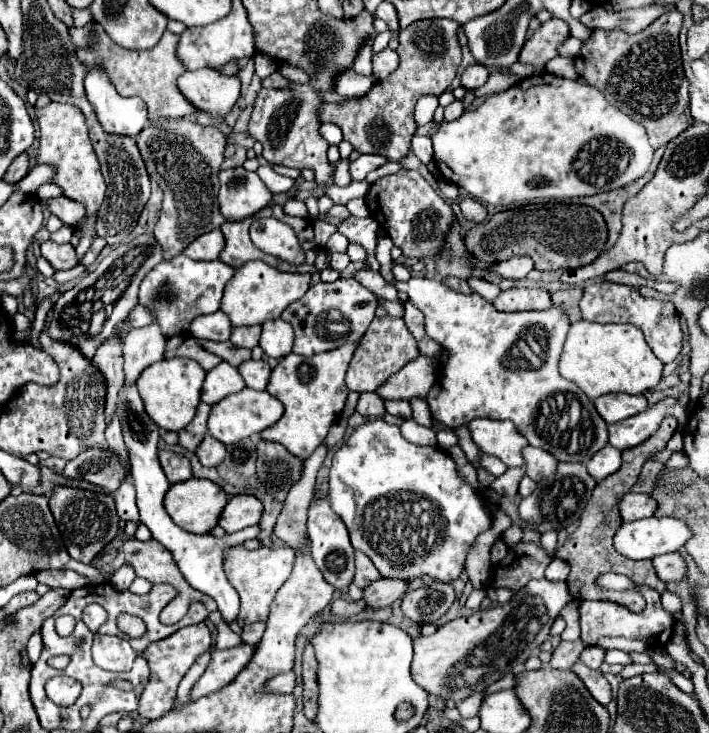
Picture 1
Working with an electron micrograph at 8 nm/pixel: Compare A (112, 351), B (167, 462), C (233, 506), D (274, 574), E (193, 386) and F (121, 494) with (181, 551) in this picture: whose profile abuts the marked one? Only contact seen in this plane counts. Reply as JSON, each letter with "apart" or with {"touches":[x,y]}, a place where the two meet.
{"A":{"touches":[116,398]},"B":{"touches":[162,467]},"C":{"touches":[243,528]},"D":{"touches":[228,579]},"E":{"touches":[145,410]},"F":{"touches":[135,499]}}

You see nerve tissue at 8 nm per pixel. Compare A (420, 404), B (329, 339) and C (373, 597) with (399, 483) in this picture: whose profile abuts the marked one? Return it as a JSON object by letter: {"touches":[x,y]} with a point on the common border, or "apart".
{"A":"apart","B":"apart","C":{"touches":[395,578]}}

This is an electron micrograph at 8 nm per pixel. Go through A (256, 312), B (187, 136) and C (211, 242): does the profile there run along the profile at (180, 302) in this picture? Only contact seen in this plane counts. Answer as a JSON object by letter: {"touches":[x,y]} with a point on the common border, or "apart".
{"A":{"touches":[223,289]},"B":{"touches":[172,256]},"C":{"touches":[198,260]}}

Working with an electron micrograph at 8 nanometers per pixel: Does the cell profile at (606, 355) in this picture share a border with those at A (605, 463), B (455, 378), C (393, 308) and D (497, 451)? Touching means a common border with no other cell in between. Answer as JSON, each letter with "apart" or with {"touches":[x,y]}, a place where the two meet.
{"A":"apart","B":{"touches":[567,378]},"C":"apart","D":"apart"}

